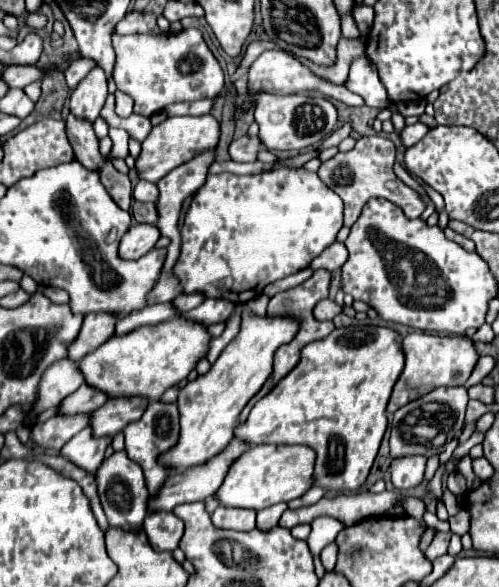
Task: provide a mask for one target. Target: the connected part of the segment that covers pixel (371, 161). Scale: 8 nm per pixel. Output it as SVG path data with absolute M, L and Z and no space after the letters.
M373 135L373 137L361 137L351 151L337 153L319 167L317 175L321 177L321 181L343 199L345 227L351 227L357 221L363 205L371 197L389 199L391 203L399 205L409 219L421 217L421 213L425 211L425 203L413 189L409 189L403 181L399 181L399 177L393 173L393 165L395 165L395 145L385 137Z

